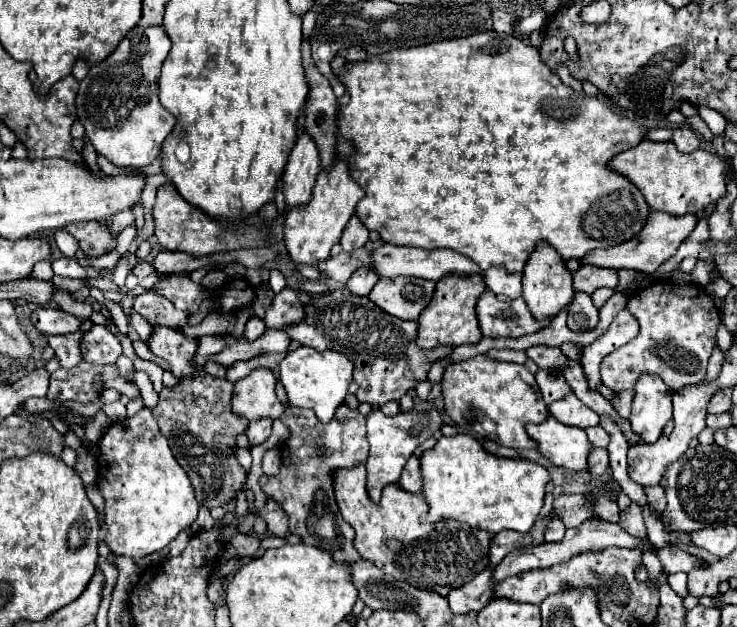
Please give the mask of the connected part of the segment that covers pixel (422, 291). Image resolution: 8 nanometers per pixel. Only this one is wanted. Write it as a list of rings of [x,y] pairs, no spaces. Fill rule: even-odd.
[[[381,277],[371,289],[369,299],[399,319],[417,319],[433,297],[435,283],[419,277]]]

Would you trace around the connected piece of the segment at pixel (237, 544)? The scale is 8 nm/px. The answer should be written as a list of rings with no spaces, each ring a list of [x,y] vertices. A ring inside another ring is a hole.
[[[235,535],[229,541],[239,557],[255,557],[259,553],[259,539],[255,535]]]

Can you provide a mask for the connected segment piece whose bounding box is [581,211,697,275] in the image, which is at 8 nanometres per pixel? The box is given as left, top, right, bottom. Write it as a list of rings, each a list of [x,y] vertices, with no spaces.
[[[651,211],[651,219],[647,219],[647,227],[643,227],[643,231],[635,239],[631,239],[629,243],[609,247],[609,249],[593,249],[581,259],[581,263],[595,265],[595,267],[611,267],[611,269],[635,269],[635,271],[651,275],[663,262],[677,253],[679,243],[689,237],[689,233],[695,229],[695,225],[697,225],[695,215],[673,217],[667,213]]]

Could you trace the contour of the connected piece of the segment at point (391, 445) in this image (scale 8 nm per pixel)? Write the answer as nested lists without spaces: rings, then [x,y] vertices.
[[[413,397],[413,401],[415,401],[415,405],[411,411],[401,411],[395,417],[387,417],[385,413],[381,413],[381,409],[375,409],[367,417],[367,439],[371,445],[369,459],[365,463],[365,467],[367,467],[367,493],[375,503],[379,501],[381,489],[387,483],[399,481],[399,475],[401,475],[407,459],[417,449],[417,445],[421,445],[423,441],[433,437],[433,433],[437,433],[443,427],[441,413],[433,401],[423,401],[419,397]]]

